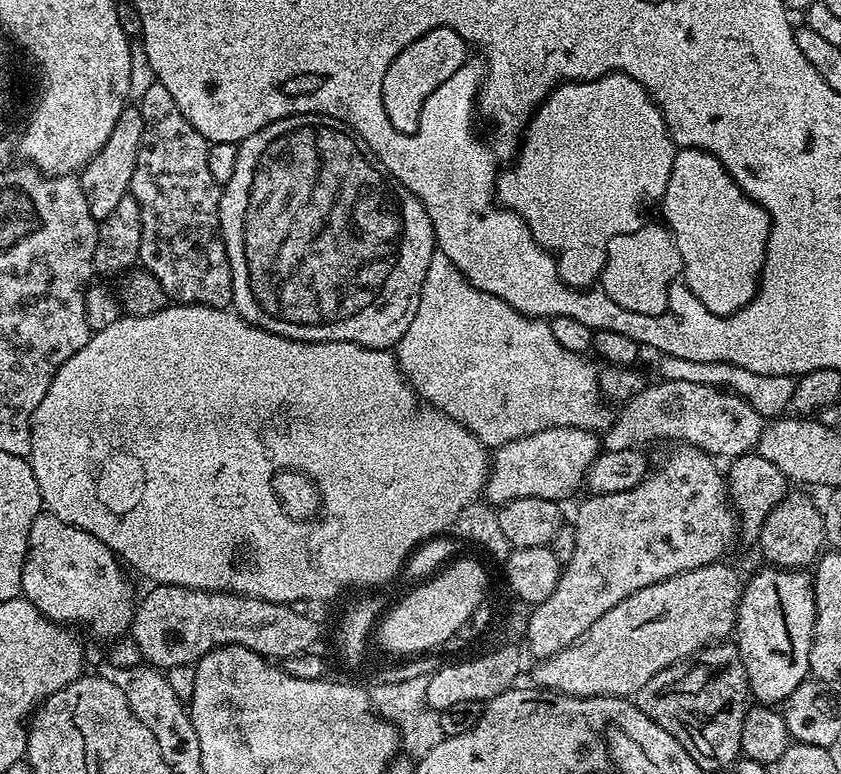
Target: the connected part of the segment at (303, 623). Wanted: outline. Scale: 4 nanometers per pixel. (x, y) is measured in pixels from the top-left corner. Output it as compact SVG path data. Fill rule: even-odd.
M158 584L149 587L148 597L139 601L136 615L132 617L132 627L130 629L131 639L136 641L136 645L140 648L143 659L147 661L151 667L157 670L169 670L174 667L186 667L195 665L207 652L211 652L214 648L220 648L223 644L237 644L238 646L246 646L250 650L254 650L260 656L266 656L273 662L283 662L290 659L291 656L301 656L304 652L313 651L317 647L316 643L320 640L320 624L316 620L311 620L304 612L299 612L299 607L291 604L275 604L269 600L255 600L252 596L241 596L235 592L203 592L197 588L183 588L182 586L174 586L173 584Z

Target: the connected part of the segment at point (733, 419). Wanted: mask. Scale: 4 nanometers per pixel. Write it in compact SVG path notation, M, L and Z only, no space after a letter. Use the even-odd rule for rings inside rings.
M661 379L656 384L645 385L621 408L601 435L601 447L605 451L632 449L660 438L689 444L713 458L722 456L725 460L733 460L755 449L764 425L764 418L741 396L704 383Z

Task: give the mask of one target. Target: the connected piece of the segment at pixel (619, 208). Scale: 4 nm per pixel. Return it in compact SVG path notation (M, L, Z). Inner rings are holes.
M607 72L605 76L599 76L597 80L573 80L553 88L551 94L532 113L522 135L524 135L524 141L520 144L520 153L517 154L512 168L506 169L505 172L503 169L496 177L495 199L509 212L516 212L524 219L530 234L539 242L540 247L552 253L565 284L581 290L591 289L603 274L610 238L618 234L628 234L644 226L646 224L644 199L659 201L666 190L666 182L670 182L670 170L674 170L674 158L678 149L672 140L672 135L668 133L664 115L660 113L660 107L656 105L656 101L652 99L648 91L634 78L630 78L624 72Z

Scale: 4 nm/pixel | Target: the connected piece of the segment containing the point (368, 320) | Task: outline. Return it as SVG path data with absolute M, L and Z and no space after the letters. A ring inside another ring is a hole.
M287 116L267 124L262 130L250 134L238 145L238 163L234 166L234 178L222 186L220 193L220 233L226 246L226 254L232 271L231 307L237 316L267 332L285 336L291 340L310 342L354 342L363 348L395 349L396 343L410 330L414 314L418 310L418 298L422 294L422 282L426 282L426 270L430 258L438 251L436 235L422 202L413 192L406 190L398 178L394 178L372 153L370 146L346 122L333 116Z

